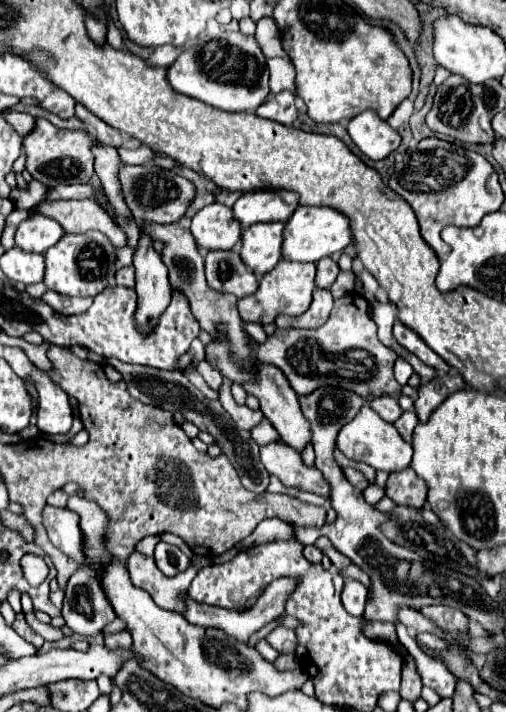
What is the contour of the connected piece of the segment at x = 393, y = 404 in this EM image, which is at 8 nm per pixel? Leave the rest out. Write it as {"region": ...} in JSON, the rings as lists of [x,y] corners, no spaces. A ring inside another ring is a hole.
{"region":[[[378,396],[378,398],[374,398],[374,400],[370,402],[370,408],[372,408],[382,420],[386,420],[386,422],[394,422],[394,420],[398,420],[398,416],[402,414],[396,398],[392,398],[392,396]]]}

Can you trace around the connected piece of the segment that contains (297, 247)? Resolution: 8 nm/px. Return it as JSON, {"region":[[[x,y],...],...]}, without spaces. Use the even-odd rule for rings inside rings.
{"region":[[[300,206],[286,222],[282,254],[284,258],[294,262],[318,262],[324,256],[342,252],[348,244],[352,244],[352,228],[348,216],[328,206],[320,206],[320,208]]]}

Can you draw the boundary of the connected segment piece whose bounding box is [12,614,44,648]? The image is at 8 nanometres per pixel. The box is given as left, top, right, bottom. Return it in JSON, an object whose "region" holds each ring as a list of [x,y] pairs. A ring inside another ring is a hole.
{"region":[[[16,614],[16,620],[14,620],[14,624],[12,624],[12,628],[24,638],[24,640],[28,640],[30,644],[34,644],[36,648],[42,648],[42,644],[44,644],[44,638],[42,636],[38,636],[28,624],[26,624],[26,620],[24,620],[24,614]]]}

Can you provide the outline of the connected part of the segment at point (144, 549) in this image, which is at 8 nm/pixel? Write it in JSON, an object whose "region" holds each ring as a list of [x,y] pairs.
{"region":[[[146,536],[144,540],[140,540],[140,542],[136,544],[136,550],[146,556],[153,556],[154,546],[156,546],[158,542],[160,542],[160,536]]]}

